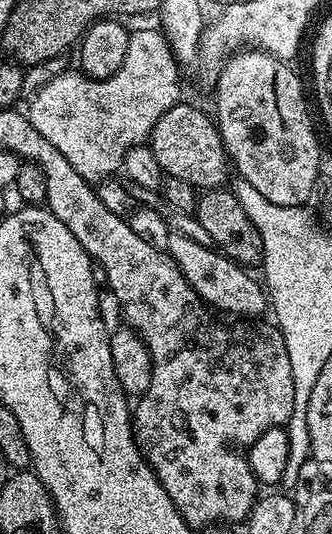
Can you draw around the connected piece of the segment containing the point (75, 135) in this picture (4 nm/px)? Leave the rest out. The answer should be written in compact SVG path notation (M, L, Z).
M144 27L135 29L129 34L126 59L122 63L122 67L118 73L111 75L110 78L89 79L87 75L79 70L66 71L58 74L56 77L48 80L33 97L29 107L26 107L26 114L31 124L38 129L38 133L42 133L42 137L46 137L46 141L50 141L50 145L54 145L54 149L58 149L58 153L62 153L62 157L66 157L66 161L70 161L70 165L74 165L74 169L78 169L78 173L82 173L82 177L89 181L103 181L109 177L115 176L117 172L123 168L124 154L132 147L140 144L147 144L152 137L154 125L158 123L162 114L168 112L176 103L181 102L180 95L180 66L176 61L174 53L165 38L163 32L156 27Z

